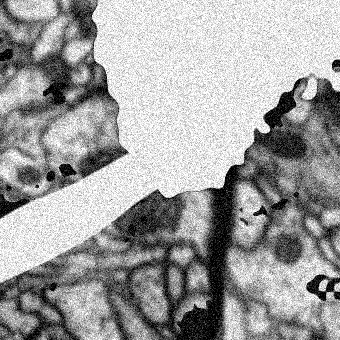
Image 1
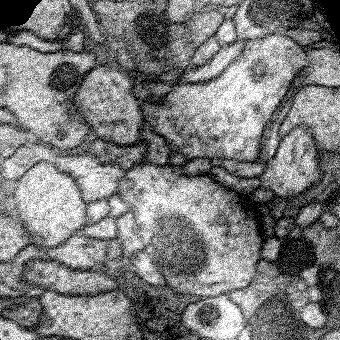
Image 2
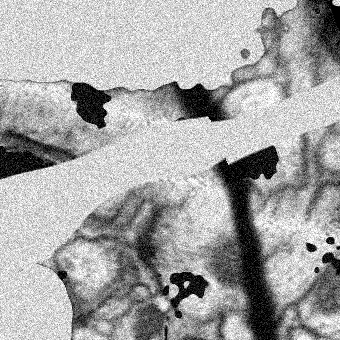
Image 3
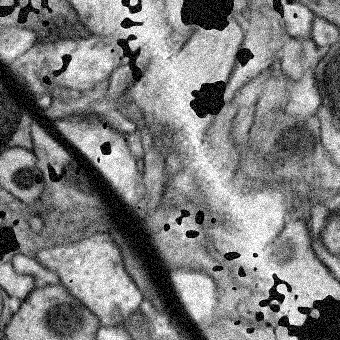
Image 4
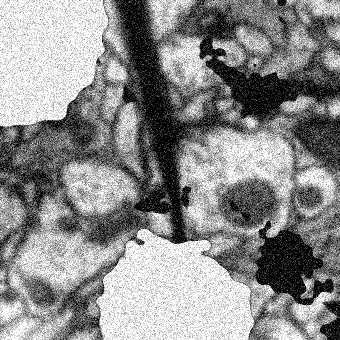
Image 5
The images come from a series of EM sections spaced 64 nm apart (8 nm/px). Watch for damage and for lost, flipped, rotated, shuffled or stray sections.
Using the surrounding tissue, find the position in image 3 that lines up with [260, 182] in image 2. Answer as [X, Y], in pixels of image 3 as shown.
[119, 243]

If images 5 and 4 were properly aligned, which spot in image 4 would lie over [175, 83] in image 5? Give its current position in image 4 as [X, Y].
[96, 79]

